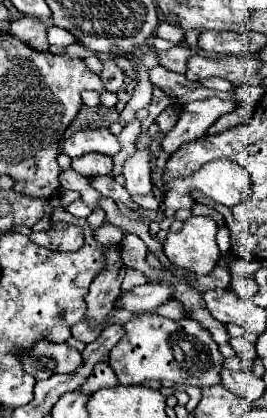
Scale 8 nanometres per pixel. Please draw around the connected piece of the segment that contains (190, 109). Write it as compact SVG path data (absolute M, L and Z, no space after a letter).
M218 96L184 104L176 126L162 140L162 150L166 154L174 154L182 144L200 138L222 114L228 114L234 108L236 108L236 102L222 100Z

